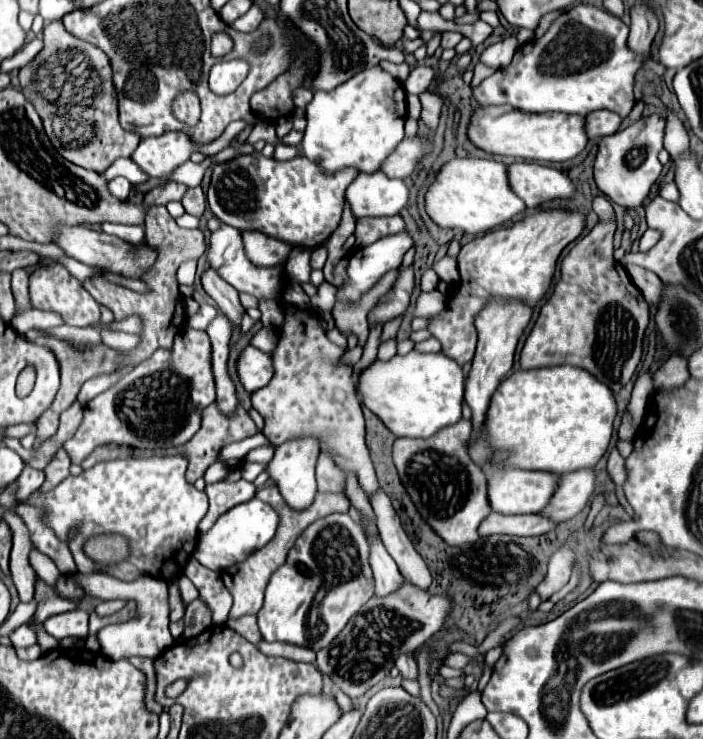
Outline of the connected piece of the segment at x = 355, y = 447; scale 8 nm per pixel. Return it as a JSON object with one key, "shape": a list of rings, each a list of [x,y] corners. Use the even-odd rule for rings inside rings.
{"shape":[[[287,305],[285,325],[279,331],[279,351],[271,355],[275,375],[267,387],[251,395],[251,401],[253,409],[265,419],[263,435],[275,447],[287,439],[295,439],[295,435],[303,435],[303,431],[319,431],[321,451],[331,451],[337,467],[355,471],[359,475],[359,483],[369,495],[379,489],[379,483],[365,445],[365,419],[351,375],[353,367],[337,363],[343,353],[345,349],[333,345],[323,331],[319,331],[317,315]]]}

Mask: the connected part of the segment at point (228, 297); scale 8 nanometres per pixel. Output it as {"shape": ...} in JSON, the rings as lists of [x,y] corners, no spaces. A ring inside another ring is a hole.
{"shape":[[[207,269],[201,275],[201,283],[203,283],[203,289],[207,291],[207,295],[213,297],[213,301],[217,303],[221,313],[233,323],[235,329],[239,329],[241,327],[241,319],[245,315],[245,309],[243,309],[243,305],[239,301],[239,291],[235,291],[235,287],[227,285],[227,281],[223,281],[211,269]]]}

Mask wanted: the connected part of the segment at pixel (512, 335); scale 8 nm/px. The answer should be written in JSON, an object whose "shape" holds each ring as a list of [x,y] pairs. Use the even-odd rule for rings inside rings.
{"shape":[[[491,303],[491,307],[485,307],[479,313],[477,319],[477,327],[479,327],[479,345],[477,345],[477,353],[473,359],[473,367],[469,371],[467,377],[467,385],[465,385],[465,401],[471,407],[471,423],[473,423],[473,435],[477,439],[487,439],[487,409],[489,409],[489,401],[493,397],[493,393],[497,391],[499,383],[507,377],[507,373],[513,367],[513,357],[515,357],[515,347],[517,341],[523,333],[523,329],[527,327],[531,319],[531,309],[523,307],[521,303]]]}

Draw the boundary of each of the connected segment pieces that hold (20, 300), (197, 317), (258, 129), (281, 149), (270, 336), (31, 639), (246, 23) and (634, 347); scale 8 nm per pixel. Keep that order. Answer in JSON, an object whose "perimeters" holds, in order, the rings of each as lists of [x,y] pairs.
{"perimeters":[[[[15,269],[11,273],[11,287],[13,287],[13,295],[15,295],[19,311],[33,309],[29,299],[29,275],[25,269]]],[[[209,304],[201,305],[199,311],[188,318],[188,327],[205,330],[207,323],[217,316],[217,309]]],[[[261,121],[261,123],[257,123],[257,125],[253,127],[252,132],[246,142],[253,145],[259,140],[273,141],[273,143],[277,141],[275,127],[273,127],[271,123],[267,123],[267,121]]],[[[277,143],[275,153],[273,153],[273,157],[279,159],[279,161],[287,161],[287,159],[293,159],[297,155],[299,155],[299,147],[291,147],[291,145],[285,145],[285,143]]],[[[261,329],[253,339],[251,345],[255,345],[257,349],[265,351],[265,353],[273,353],[277,347],[277,333],[273,329]]],[[[21,625],[21,627],[17,627],[17,629],[9,635],[9,639],[11,639],[11,643],[13,643],[15,649],[19,649],[19,647],[29,647],[29,645],[37,643],[35,633],[31,631],[29,625]]],[[[253,5],[253,7],[243,15],[243,17],[237,19],[231,27],[233,27],[235,31],[241,31],[241,33],[253,33],[253,31],[259,27],[261,19],[263,19],[261,9],[259,9],[257,5]]],[[[597,223],[587,235],[577,239],[575,247],[561,261],[561,281],[557,281],[553,295],[541,307],[541,313],[523,345],[521,369],[553,367],[553,365],[573,365],[583,367],[617,393],[627,385],[641,361],[643,333],[649,323],[649,307],[641,291],[633,285],[631,277],[621,263],[613,257],[613,233],[615,223]]]]}

